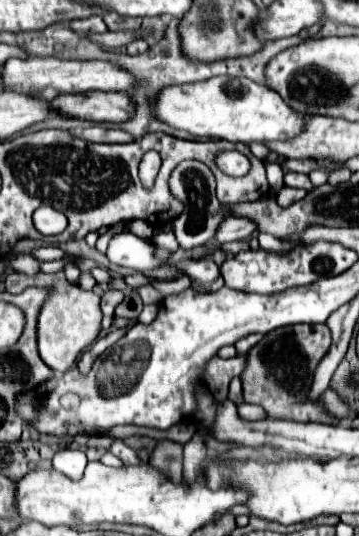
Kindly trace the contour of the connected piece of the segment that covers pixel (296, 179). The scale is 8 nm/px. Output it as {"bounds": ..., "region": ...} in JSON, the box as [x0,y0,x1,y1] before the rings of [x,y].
{"bounds":[285,171,313,191],"region":[[[285,171],[285,185],[289,185],[289,187],[303,187],[307,191],[313,189],[313,185],[311,185],[311,181],[309,181],[307,175],[291,173],[291,171]]]}

